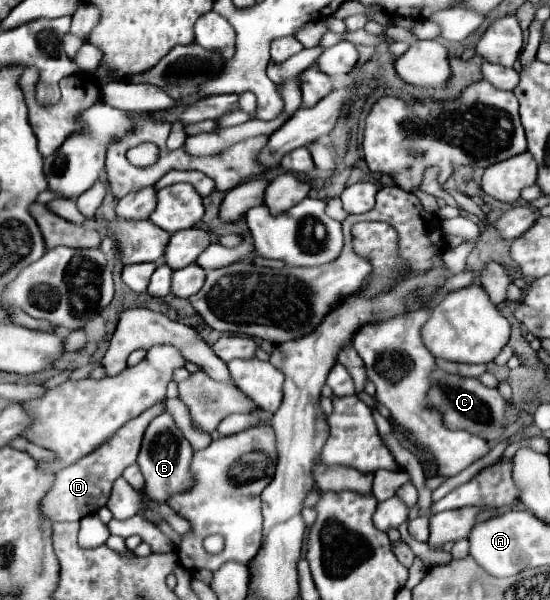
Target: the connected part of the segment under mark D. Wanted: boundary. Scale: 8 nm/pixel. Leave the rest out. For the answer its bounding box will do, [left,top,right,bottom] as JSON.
[40,401,164,525]

